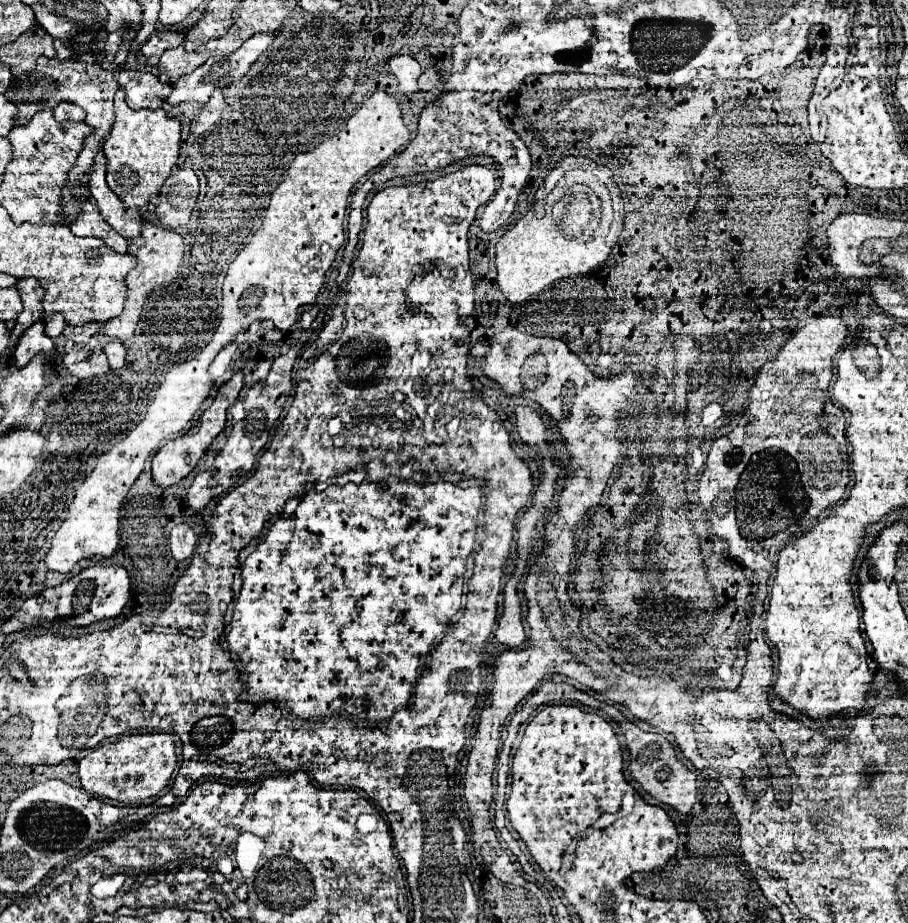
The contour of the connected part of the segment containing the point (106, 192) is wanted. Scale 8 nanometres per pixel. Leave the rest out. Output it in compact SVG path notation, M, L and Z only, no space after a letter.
M93 164L89 172L89 192L95 198L103 220L113 226L123 238L135 240L141 234L141 214L137 208L127 210L121 200L109 190L105 182L105 166L107 164Z

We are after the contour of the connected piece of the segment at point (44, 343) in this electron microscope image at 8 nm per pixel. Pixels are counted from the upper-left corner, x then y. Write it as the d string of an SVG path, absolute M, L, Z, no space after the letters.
M37 322L29 328L29 332L25 332L25 336L21 336L21 344L15 348L15 354L13 354L15 364L17 368L23 368L37 354L43 354L49 360L53 356L53 350L55 350L55 344L49 336L45 336L43 322Z

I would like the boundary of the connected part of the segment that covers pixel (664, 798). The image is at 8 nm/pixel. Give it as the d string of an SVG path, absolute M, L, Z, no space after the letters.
M567 686L567 700L575 700L583 706L591 706L591 708L599 708L599 710L605 710L615 722L621 724L621 732L627 740L627 750L629 750L629 760L631 762L637 762L637 764L627 764L627 770L631 772L633 780L639 782L643 786L643 790L653 796L655 800L659 800L661 804L667 804L671 808L675 808L679 814L687 814L691 810L691 806L695 804L695 796L697 796L697 778L695 774L691 774L683 762L679 762L679 758L675 756L675 750L673 746L665 740L665 736L661 734L649 734L649 732L643 732L639 726L635 726L633 722L627 722L621 712L617 710L617 706L611 706L611 704L603 704L599 700L595 700L593 696L585 694L585 692L579 692L573 688L571 692L571 686Z

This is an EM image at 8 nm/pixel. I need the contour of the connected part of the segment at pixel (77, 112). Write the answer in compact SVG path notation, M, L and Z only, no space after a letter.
M57 104L53 108L53 116L57 120L75 120L75 122L81 122L85 118L85 112L81 108L77 108L75 104Z

